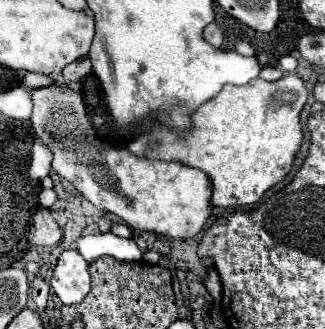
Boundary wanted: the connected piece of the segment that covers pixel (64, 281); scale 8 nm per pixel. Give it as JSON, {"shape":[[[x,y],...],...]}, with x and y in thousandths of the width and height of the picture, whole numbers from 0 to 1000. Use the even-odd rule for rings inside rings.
{"shape":[[[237,760],[188,766],[157,839],[157,881],[194,924],[237,924],[274,894],[274,796]]]}

